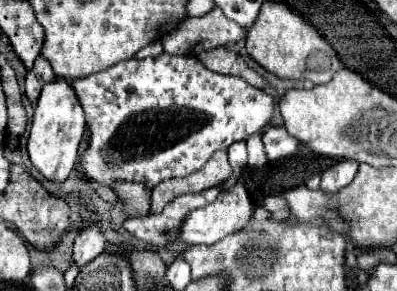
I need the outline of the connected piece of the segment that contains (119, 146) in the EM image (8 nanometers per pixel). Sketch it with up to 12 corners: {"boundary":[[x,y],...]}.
{"boundary":[[194,55],[70,79],[76,163],[112,187],[188,177],[272,119]]}

